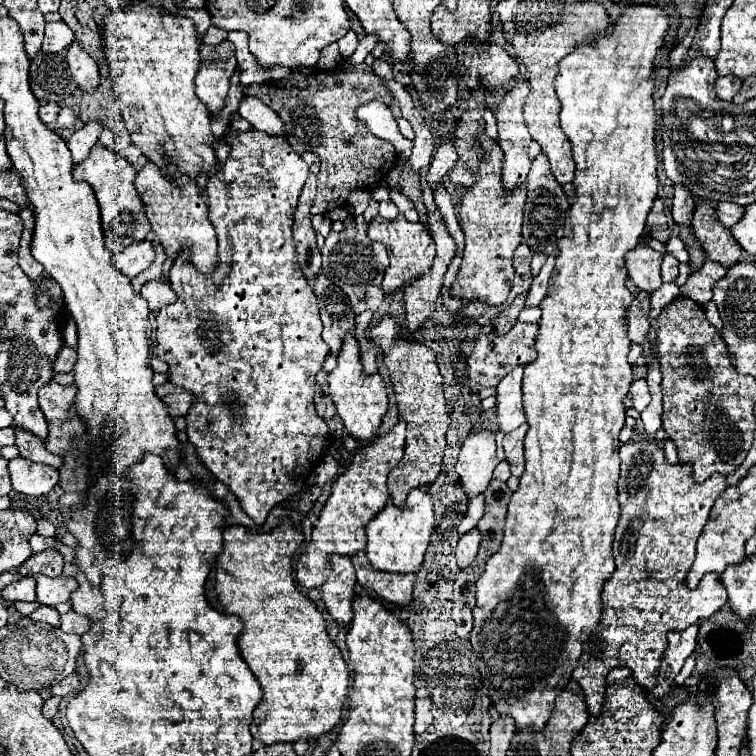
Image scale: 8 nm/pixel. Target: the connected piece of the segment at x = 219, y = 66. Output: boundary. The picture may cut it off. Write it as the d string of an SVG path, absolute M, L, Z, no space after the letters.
M221 41L219 45L201 45L201 65L195 77L195 93L215 115L219 115L219 111L225 107L229 79L235 67L235 47L231 41Z

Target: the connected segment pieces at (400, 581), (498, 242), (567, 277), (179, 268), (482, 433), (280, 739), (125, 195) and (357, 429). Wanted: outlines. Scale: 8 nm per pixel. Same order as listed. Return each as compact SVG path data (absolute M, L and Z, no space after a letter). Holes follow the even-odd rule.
M365 551L355 553L351 557L351 563L357 571L357 583L365 587L369 593L373 593L377 599L385 599L387 603L405 607L411 603L413 597L413 585L415 575L413 573L381 573L373 567L369 567L369 561L365 557Z
M479 133L479 141L487 151L487 157L479 165L479 175L475 185L461 199L459 223L465 233L465 251L457 279L451 285L451 297L459 297L465 301L483 301L487 305L499 307L503 305L503 301L511 291L515 277L513 253L523 241L521 223L523 223L525 187L505 197L501 181L501 171L503 171L501 149L485 133Z
M635 5L627 7L619 19L619 23L613 25L611 33L599 35L591 43L579 45L569 57L565 57L559 63L559 75L555 81L557 97L563 105L561 109L561 129L569 137L573 145L573 161L577 165L575 169L575 199L571 205L571 211L565 219L565 235L559 241L559 255L555 263L555 271L551 277L551 291L541 301L543 317L539 321L539 335L537 335L537 359L529 365L525 365L525 377L523 377L523 407L529 423L529 431L525 435L525 473L519 479L519 489L513 493L509 507L507 507L507 519L505 519L505 537L495 555L487 559L485 573L477 581L477 605L473 609L473 629L471 629L471 645L473 653L477 657L477 669L481 673L483 683L489 687L489 699L495 705L499 715L511 715L515 719L517 729L531 729L531 731L543 731L547 725L547 719L551 717L551 711L555 707L555 699L565 689L565 685L571 679L571 673L577 665L577 659L581 657L581 645L591 635L595 625L601 617L601 591L607 579L615 571L611 543L613 543L613 531L619 519L619 503L617 503L617 481L619 481L619 431L625 425L625 397L633 383L633 371L627 361L629 345L627 339L627 309L633 301L633 295L625 287L627 283L627 267L625 267L625 253L633 249L643 231L645 231L645 219L651 211L653 199L657 197L657 149L655 149L655 107L653 107L653 59L657 55L657 49L663 45L665 31L669 27L669 15L659 5Z
M231 131L227 141L231 143L231 153L225 161L225 165L207 181L205 187L205 195L207 195L207 207L209 207L209 219L215 227L217 233L217 241L219 241L219 269L217 273L211 273L209 277L205 277L203 273L197 273L193 269L193 265L185 265L185 257L179 257L179 261L173 263L171 271L169 271L169 283L173 285L173 291L177 293L177 301L173 305L165 305L165 309L157 311L157 357L161 361L165 361L169 365L169 379L171 383L187 389L193 393L195 401L187 413L187 437L189 441L195 445L199 459L203 461L203 465L221 481L225 483L235 497L239 499L243 511L257 523L263 525L271 507L279 501L285 501L287 497L293 497L297 493L301 493L303 489L303 481L305 477L311 473L311 469L315 465L319 465L325 457L327 445L331 441L331 437L319 437L319 435L329 435L329 427L327 423L315 413L313 407L313 385L315 385L315 375L317 371L323 367L325 357L329 355L329 347L327 343L321 339L321 319L319 319L319 309L317 309L317 297L313 293L313 289L309 287L309 283L305 281L305 277L299 271L297 265L297 257L295 257L295 245L293 245L293 237L291 237L291 225L293 225L293 213L297 207L297 199L299 193L307 181L309 175L309 167L305 165L305 161L287 145L287 141L283 137L269 137L267 133L261 131ZM205 385L217 385L221 391L221 401L217 405L207 405L203 403L203 387Z
M487 429L471 431L461 445L455 471L469 497L487 489L493 469L499 463L495 455L495 433Z
M285 519L267 533L254 534L243 525L225 527L223 548L217 555L215 565L215 591L229 615L243 619L245 629L239 637L241 657L247 661L249 669L255 673L263 689L263 699L253 711L251 735L263 745L275 743L295 743L311 741L327 735L339 721L345 707L347 689L349 689L349 669L341 657L341 651L333 645L327 635L325 621L315 603L311 603L303 592L297 589L293 579L293 559L305 537L292 521Z
M97 143L91 149L91 155L85 161L77 163L73 169L73 179L87 181L95 191L95 197L97 197L99 209L101 209L101 225L103 225L105 239L119 241L123 247L131 245L135 241L143 241L151 233L151 225L145 215L145 203L141 201L141 197L133 185L137 173L139 171L127 159L121 159L119 155L115 155L109 147L105 147L101 143Z
M353 335L345 337L343 341L343 349L337 357L337 367L329 373L329 389L331 389L331 399L337 407L339 417L343 419L345 425L345 433L355 437L357 441L371 441L389 409L387 403L387 391L385 385L381 381L381 375L363 375L363 367L361 367L361 359L359 359L359 345L355 341Z

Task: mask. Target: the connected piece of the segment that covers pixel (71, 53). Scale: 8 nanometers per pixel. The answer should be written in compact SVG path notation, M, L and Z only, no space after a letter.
M75 39L67 49L67 63L73 73L73 79L83 91L91 91L99 83L99 69L97 63L91 59L91 55L81 47L81 43Z

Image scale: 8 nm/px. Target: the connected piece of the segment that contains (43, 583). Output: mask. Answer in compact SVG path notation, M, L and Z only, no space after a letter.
M37 575L37 601L41 605L49 605L55 607L57 603L69 601L69 595L77 589L77 581L73 577L45 577L45 575Z

